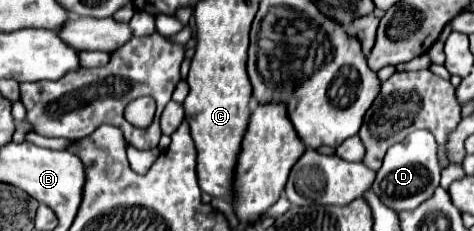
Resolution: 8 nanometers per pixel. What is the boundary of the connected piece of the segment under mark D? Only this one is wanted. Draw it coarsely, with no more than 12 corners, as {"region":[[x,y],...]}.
{"region":[[428,130],[394,144],[372,192],[394,212],[414,210],[440,184]]}

